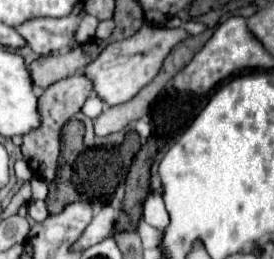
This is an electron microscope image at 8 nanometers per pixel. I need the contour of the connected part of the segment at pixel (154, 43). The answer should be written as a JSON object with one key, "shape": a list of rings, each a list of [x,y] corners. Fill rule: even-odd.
{"shape":[[[145,23],[131,39],[111,43],[109,47],[105,47],[105,51],[85,69],[85,75],[93,81],[95,93],[107,105],[121,105],[125,101],[131,101],[145,85],[153,81],[169,51],[187,37],[189,33],[181,27],[167,29],[167,27],[155,27]]]}

